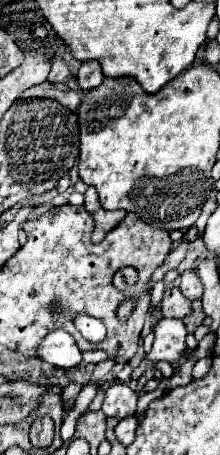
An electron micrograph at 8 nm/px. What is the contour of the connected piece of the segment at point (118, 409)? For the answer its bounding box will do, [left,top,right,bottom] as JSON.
[103,384,137,418]

